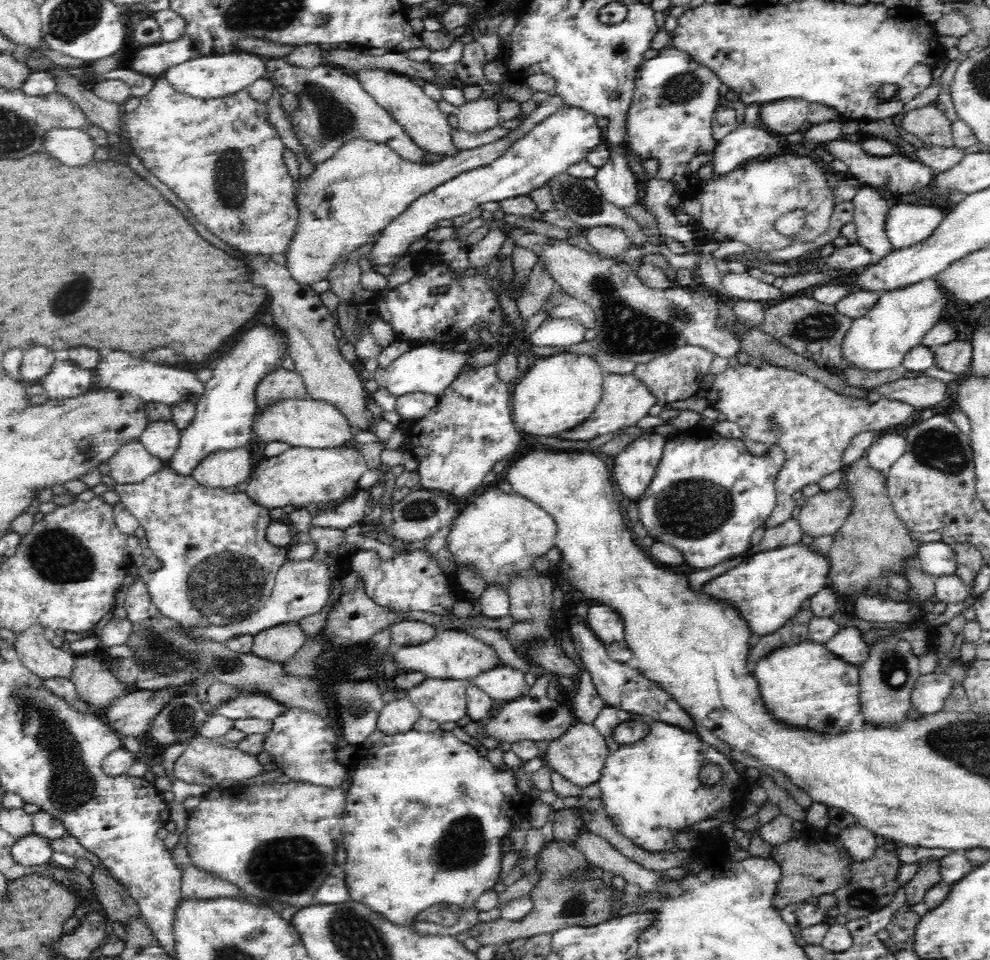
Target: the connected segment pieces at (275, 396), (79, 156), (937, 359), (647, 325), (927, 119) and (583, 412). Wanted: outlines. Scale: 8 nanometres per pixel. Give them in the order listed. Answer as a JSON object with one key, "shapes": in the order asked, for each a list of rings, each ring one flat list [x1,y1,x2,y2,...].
{"shapes":[[[277,365,266,372,264,378,256,385,255,402,258,409,272,404,273,401,292,398,308,398,302,375,296,370,286,370]],[[52,128,44,132,44,150,68,166,88,164,97,147,95,140,80,128]],[[959,339,951,340,946,344,931,347,933,352,933,364,948,370,952,374,969,372,972,360,972,343]],[[487,216,486,224,488,229,494,226,502,229,506,234,506,238,511,237,513,239,514,246,522,246,535,252,537,260,545,264,545,270,556,282,558,289,582,302,588,303,593,308,596,318,593,330,596,334,595,339,600,344,600,350,616,358,628,359,637,364,647,363,662,353,668,354,674,348,686,344,701,346,711,352,713,356,722,356,727,359,735,356,741,350,738,337,717,324,716,312,718,312,720,298,716,295,707,297,699,290,680,286,650,288,639,279,636,272,626,262,617,261,616,258,600,258,600,256,590,254,590,252,568,241,548,238,545,234,526,232,524,229,514,226,509,227,508,224,496,216]],[[937,101,928,106,910,110,904,120,902,128,929,145,954,147,952,136,952,122,946,118,944,107]],[[558,353,539,358,516,382,511,395,511,415,514,424,532,436,562,435,579,428,595,411,603,397,603,370,585,354]]]}

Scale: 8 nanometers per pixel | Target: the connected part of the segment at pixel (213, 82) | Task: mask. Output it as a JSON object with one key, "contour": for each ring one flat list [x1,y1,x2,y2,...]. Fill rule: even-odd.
{"contour":[[234,50,232,53,221,53,220,55,200,56,194,60,185,61,168,68,163,74,173,91,200,99,220,98,232,95,250,87,256,80,266,78,266,58]]}

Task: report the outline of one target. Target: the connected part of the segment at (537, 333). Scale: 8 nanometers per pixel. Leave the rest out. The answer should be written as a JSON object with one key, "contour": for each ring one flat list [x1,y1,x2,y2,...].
{"contour":[[547,318,528,336,531,345,566,347,584,342,587,329,570,318]]}

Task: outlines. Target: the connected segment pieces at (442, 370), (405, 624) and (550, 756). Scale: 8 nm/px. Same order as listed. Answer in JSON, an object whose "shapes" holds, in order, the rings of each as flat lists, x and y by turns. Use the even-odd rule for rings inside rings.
{"shapes":[[[444,343,419,344,393,360,387,368,378,367,372,372,372,378,378,383,378,388,388,390,392,396,397,396,397,398,413,392,440,395,448,385,452,384,452,380,458,376,458,372,462,370,462,366,468,358,469,355,466,352,454,351,451,346,446,346]],[[402,620,390,626,393,647,413,647,432,640,438,631,432,624]],[[576,722,567,730,564,736,549,743,547,753,541,757,544,762,549,764,551,768,556,770,566,780,570,780,576,786,586,787,598,782,608,755,609,746,603,733,593,724]]]}

